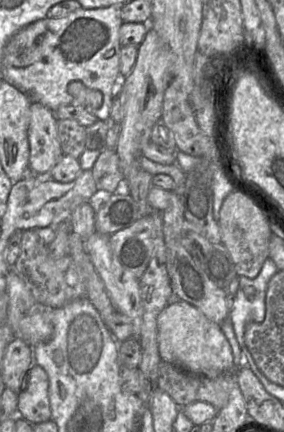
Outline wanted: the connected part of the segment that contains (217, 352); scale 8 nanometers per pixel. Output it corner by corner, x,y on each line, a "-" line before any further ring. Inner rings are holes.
171,298
157,317
158,351
162,361
192,374
216,377
233,373
234,360
231,346
221,325
210,321
198,308

